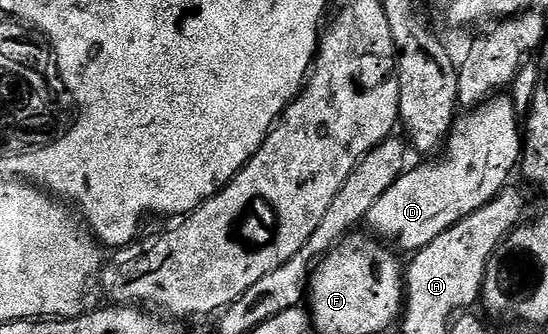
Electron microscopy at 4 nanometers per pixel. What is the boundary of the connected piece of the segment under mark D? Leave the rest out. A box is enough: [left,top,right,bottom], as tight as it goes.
[365,94,522,254]

